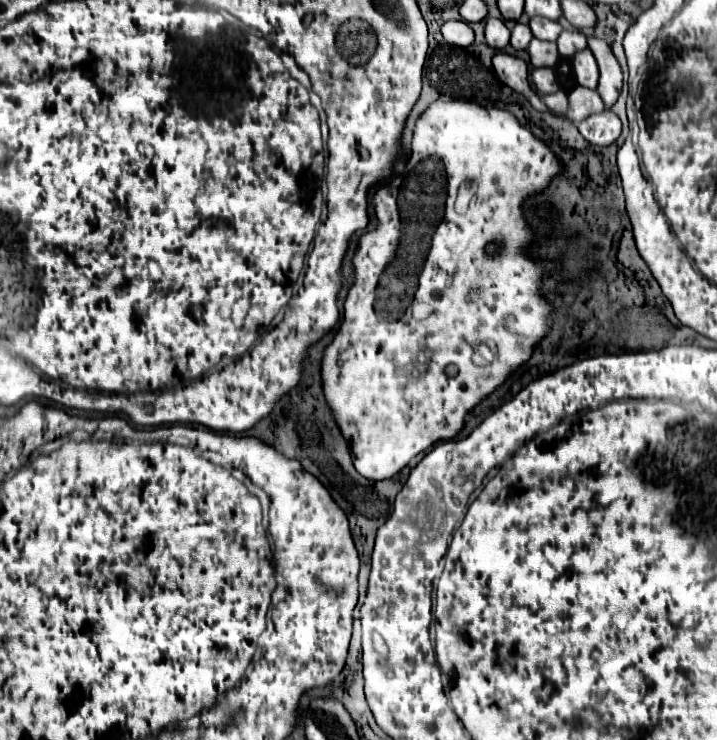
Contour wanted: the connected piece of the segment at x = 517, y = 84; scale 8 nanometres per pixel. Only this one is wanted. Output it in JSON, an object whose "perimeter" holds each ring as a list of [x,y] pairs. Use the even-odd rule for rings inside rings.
{"perimeter":[[[496,51],[496,55],[492,57],[492,65],[494,65],[494,71],[496,71],[496,75],[502,83],[506,83],[508,87],[526,95],[538,111],[548,111],[548,107],[542,103],[542,99],[530,89],[528,67],[522,59],[518,59],[514,55],[508,55],[504,51]]]}

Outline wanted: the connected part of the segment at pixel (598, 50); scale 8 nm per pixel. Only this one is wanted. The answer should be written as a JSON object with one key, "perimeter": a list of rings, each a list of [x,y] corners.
{"perimeter":[[[588,37],[588,47],[594,53],[598,67],[600,67],[600,83],[598,83],[598,93],[604,101],[606,107],[612,107],[614,101],[620,95],[622,89],[622,71],[620,65],[610,49],[610,45],[604,39],[598,37]]]}

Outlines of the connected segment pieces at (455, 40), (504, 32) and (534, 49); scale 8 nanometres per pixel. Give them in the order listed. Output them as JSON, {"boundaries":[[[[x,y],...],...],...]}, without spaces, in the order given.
{"boundaries":[[[[456,19],[442,23],[442,35],[450,45],[456,45],[456,47],[468,47],[474,41],[474,33],[470,25]]],[[[486,17],[486,43],[494,49],[506,47],[510,41],[510,29],[502,19]]],[[[538,39],[530,41],[528,53],[530,53],[530,63],[534,67],[554,67],[554,63],[560,57],[558,51],[556,51],[556,43],[538,41]]]]}

